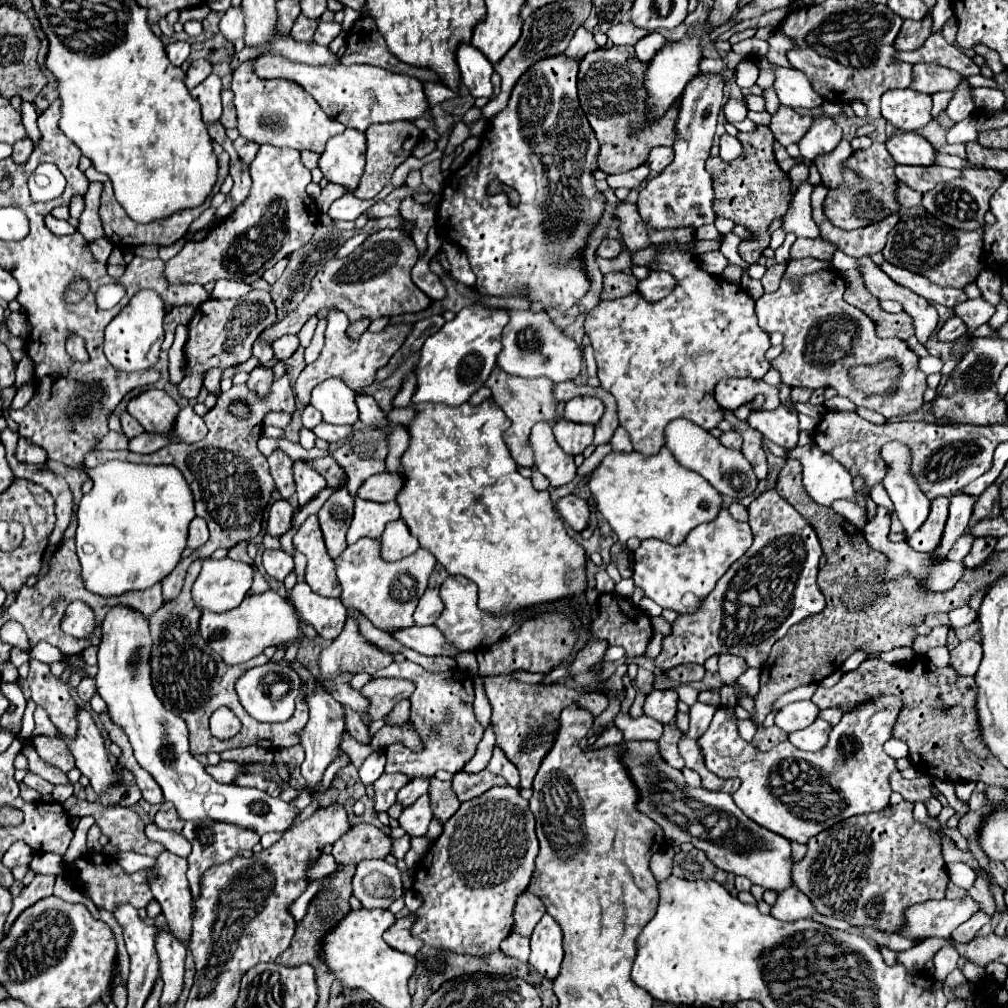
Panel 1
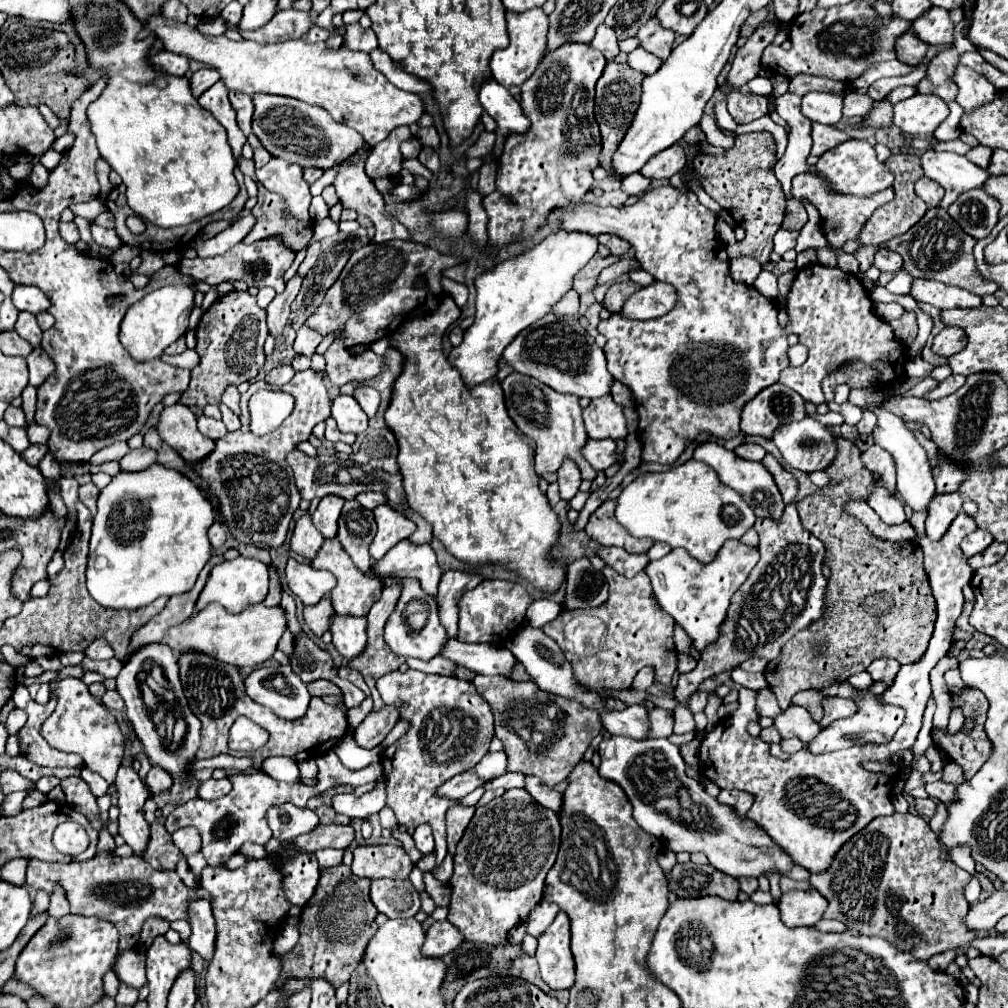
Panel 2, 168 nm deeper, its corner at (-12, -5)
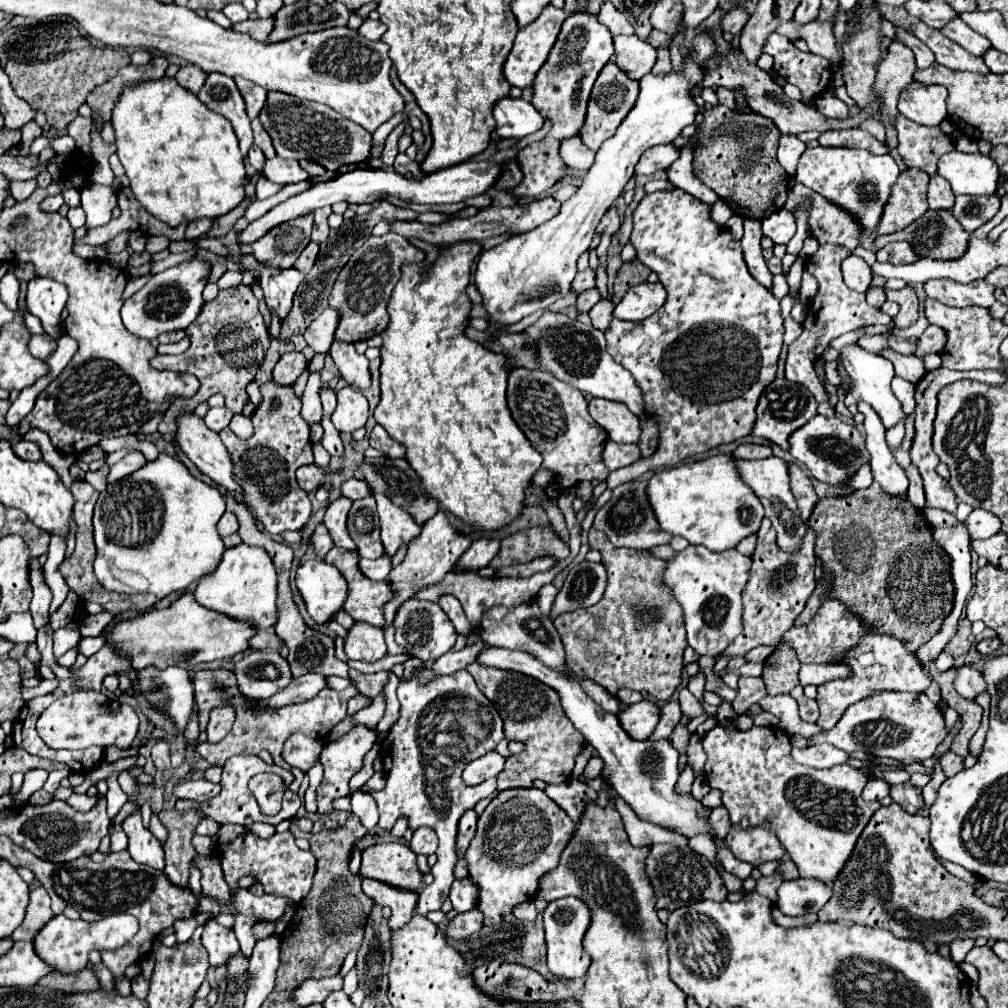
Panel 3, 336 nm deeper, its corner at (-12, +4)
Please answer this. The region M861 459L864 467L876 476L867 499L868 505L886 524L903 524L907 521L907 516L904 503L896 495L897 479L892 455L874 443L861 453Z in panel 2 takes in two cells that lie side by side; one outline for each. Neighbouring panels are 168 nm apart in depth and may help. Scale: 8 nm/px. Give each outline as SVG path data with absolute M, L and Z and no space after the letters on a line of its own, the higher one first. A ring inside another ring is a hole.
M874 445L869 446L866 451L861 453L864 467L874 473L874 476L881 479L883 488L891 495L897 493L896 490L896 472L892 455L884 448Z
M874 478L872 487L867 502L883 522L890 525L900 525L907 521L904 503L899 500L896 494L891 495L883 488L881 479Z

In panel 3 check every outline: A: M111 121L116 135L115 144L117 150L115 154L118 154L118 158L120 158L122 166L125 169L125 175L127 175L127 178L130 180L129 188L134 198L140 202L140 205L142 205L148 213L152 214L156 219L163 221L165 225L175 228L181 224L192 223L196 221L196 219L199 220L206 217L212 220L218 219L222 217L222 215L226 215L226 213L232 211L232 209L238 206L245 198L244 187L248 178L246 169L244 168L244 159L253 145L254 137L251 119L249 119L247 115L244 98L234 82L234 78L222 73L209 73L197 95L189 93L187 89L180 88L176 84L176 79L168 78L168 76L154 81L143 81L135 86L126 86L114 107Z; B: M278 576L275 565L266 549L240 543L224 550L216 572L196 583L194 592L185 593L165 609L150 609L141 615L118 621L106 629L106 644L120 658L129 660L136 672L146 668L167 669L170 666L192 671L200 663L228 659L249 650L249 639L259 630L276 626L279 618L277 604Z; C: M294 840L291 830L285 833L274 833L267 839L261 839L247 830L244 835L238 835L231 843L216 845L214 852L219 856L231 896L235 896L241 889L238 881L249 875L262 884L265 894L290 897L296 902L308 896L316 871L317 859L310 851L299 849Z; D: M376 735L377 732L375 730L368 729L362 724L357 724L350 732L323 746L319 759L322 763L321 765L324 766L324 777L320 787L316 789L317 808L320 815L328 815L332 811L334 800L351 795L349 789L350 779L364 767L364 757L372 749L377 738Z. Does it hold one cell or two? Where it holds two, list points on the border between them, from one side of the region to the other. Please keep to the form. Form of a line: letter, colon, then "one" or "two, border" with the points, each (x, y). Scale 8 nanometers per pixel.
A: two, border (196, 96), (230, 123), (237, 138), (239, 151), (245, 156)
B: two, border (193, 592), (195, 599), (205, 608), (216, 610), (233, 619), (247, 621), (257, 630)
C: one
D: one

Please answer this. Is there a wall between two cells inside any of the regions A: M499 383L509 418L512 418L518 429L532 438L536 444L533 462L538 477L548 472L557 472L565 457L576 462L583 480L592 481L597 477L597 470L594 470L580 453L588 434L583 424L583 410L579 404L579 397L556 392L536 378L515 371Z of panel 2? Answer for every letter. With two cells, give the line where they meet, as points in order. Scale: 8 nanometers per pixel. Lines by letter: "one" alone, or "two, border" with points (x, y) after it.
A: one

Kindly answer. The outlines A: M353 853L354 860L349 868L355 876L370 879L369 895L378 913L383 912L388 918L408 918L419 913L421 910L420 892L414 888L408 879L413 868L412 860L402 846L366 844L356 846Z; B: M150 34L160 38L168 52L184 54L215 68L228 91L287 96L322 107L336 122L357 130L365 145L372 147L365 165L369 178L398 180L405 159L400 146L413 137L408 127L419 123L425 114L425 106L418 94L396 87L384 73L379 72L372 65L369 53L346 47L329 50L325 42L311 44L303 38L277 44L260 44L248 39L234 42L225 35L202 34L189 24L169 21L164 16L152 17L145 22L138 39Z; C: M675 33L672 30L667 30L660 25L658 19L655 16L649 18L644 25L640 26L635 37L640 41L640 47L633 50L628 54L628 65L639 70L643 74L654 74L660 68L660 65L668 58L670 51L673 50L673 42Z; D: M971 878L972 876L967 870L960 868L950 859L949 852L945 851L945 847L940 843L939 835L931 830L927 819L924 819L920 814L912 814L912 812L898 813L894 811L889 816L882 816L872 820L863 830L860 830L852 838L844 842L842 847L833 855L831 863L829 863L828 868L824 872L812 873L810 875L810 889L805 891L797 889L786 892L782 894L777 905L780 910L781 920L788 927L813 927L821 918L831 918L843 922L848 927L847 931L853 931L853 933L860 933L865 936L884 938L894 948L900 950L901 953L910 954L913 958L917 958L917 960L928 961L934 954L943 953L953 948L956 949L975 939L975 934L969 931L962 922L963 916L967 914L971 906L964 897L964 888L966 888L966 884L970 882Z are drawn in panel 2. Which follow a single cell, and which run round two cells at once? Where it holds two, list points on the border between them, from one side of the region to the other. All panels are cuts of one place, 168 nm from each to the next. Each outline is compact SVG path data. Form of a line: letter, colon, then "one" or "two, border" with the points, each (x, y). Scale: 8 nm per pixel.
A: two, border (407, 879), (378, 877), (370, 880)
B: two, border (408, 126), (406, 124), (399, 125), (382, 141), (372, 147)
C: two, border (640, 48), (654, 53), (663, 60)
D: two, border (811, 888), (813, 887), (827, 901), (823, 917)

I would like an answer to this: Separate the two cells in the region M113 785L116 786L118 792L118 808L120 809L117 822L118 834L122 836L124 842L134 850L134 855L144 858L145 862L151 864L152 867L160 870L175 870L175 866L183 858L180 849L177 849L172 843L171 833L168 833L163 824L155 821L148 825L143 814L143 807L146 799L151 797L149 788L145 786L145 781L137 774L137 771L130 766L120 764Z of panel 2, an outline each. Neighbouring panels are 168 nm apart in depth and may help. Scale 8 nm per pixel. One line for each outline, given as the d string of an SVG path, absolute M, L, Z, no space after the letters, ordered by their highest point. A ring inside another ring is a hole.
M123 763L117 770L113 785L118 792L117 806L120 809L118 834L134 850L134 855L142 857L149 840L149 825L143 814L146 799L151 797L149 788L133 767L124 766Z
M155 821L149 824L149 840L142 857L156 869L175 870L175 866L183 855L172 843L171 833L167 832L163 824Z

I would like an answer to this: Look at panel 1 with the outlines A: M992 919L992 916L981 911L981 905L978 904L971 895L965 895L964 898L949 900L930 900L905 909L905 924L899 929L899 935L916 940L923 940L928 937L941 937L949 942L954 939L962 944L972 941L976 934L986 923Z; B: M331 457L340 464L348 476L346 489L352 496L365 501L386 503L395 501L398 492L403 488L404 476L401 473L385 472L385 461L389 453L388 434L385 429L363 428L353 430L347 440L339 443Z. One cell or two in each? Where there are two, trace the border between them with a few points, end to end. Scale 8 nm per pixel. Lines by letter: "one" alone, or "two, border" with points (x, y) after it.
A: two, border (980, 911), (977, 911), (970, 918), (962, 922), (952, 932), (952, 937)
B: two, border (384, 472), (372, 474), (355, 491), (356, 495)

